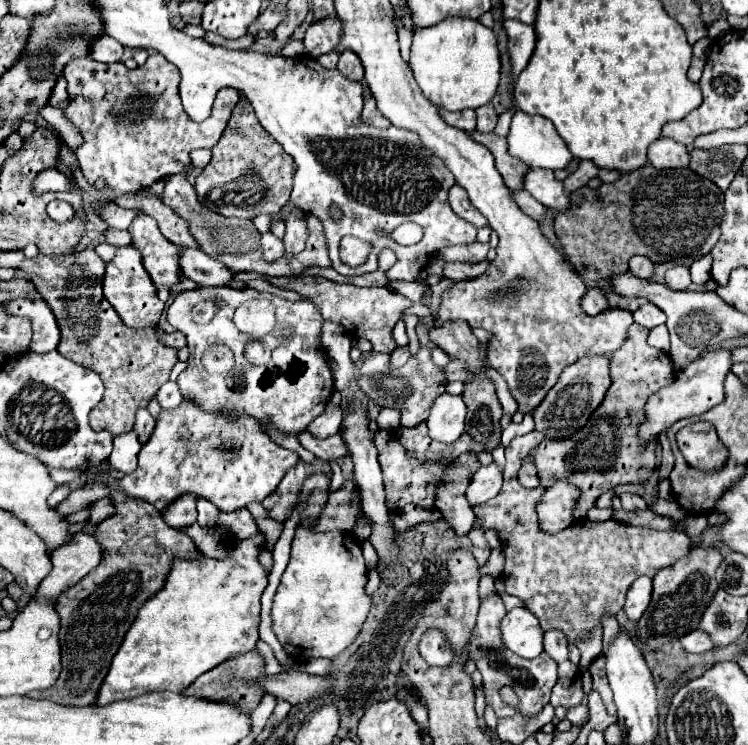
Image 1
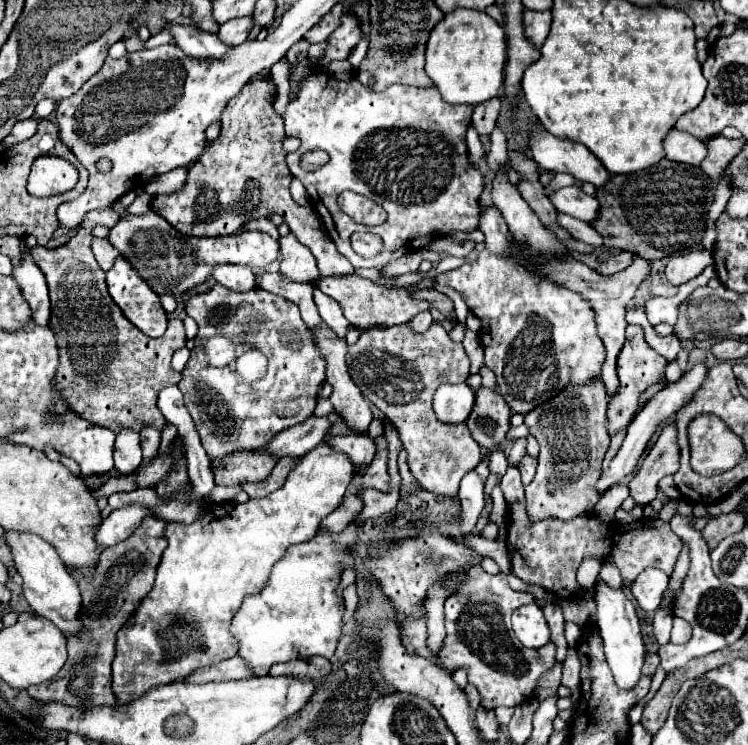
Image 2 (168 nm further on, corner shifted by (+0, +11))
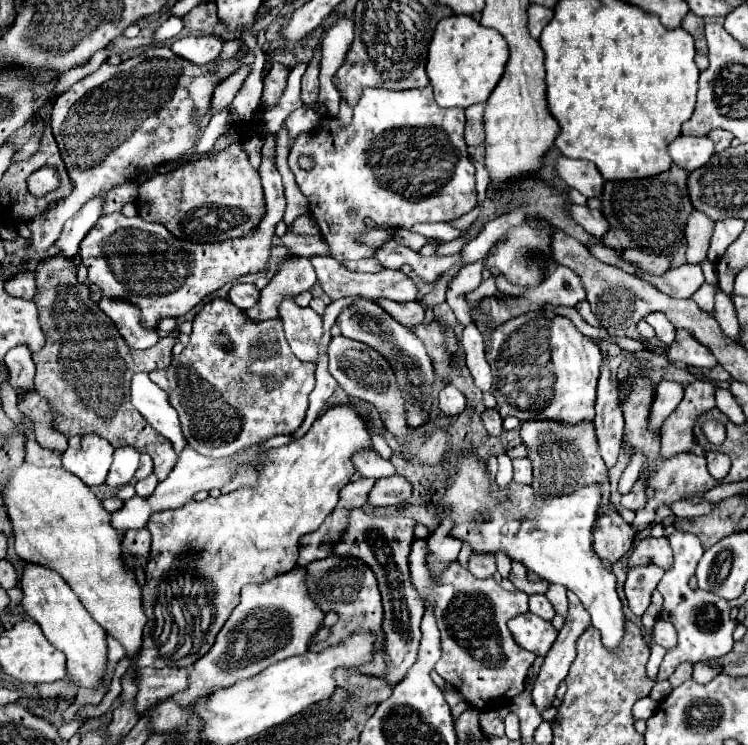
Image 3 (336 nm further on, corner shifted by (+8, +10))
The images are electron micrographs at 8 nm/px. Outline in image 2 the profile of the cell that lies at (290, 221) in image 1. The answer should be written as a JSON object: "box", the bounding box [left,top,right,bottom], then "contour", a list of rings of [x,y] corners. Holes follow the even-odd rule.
{"box":[279,233,319,283],"contour":[[[293,233],[281,237],[281,269],[279,273],[289,279],[289,281],[297,281],[297,283],[313,283],[317,281],[319,269],[315,265],[315,257],[311,255],[311,251],[301,245]]]}

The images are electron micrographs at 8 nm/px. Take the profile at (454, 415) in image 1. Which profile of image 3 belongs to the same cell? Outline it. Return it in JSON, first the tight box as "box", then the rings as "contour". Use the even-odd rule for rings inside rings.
{"box":[439,384,465,416],"contour":[[[447,384],[439,392],[439,410],[447,416],[457,416],[465,410],[465,396],[453,384]]]}

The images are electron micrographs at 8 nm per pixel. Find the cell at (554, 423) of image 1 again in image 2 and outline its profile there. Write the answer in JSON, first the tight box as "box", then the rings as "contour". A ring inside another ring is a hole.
{"box":[525,381,609,523],"contour":[[[595,381],[587,387],[575,387],[575,389],[565,389],[559,393],[553,401],[547,401],[533,409],[531,413],[525,415],[525,425],[529,429],[529,435],[533,435],[539,445],[539,467],[535,479],[525,487],[525,509],[529,521],[537,523],[547,517],[557,517],[557,519],[573,519],[575,515],[581,515],[583,511],[593,511],[595,507],[595,481],[601,475],[601,463],[603,457],[609,449],[609,433],[607,433],[607,393],[603,389],[603,381]]]}

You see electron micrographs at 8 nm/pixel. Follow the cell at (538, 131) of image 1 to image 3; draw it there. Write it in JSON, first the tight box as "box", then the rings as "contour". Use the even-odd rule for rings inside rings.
{"box":[555,156,605,196],"contour":[[[559,156],[555,162],[555,172],[567,186],[579,190],[583,196],[601,196],[605,180],[599,174],[597,166],[593,166],[591,162]]]}

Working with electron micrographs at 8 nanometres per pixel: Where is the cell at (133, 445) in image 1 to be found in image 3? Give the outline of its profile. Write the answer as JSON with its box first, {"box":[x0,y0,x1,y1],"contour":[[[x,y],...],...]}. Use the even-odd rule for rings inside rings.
{"box":[107,446,139,488],"contour":[[[133,446],[115,448],[113,464],[111,464],[111,470],[107,474],[107,484],[113,488],[127,484],[133,478],[137,466],[139,466],[139,452],[135,452]]]}

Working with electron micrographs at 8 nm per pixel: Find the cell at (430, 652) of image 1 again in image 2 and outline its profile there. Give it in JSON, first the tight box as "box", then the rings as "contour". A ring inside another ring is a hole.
{"box":[439,567,555,709],"contour":[[[473,567],[467,571],[465,581],[461,583],[461,587],[447,599],[447,639],[445,645],[439,653],[439,661],[447,671],[457,671],[457,669],[465,669],[467,671],[467,679],[471,685],[477,687],[479,695],[481,695],[481,705],[485,709],[495,709],[495,707],[515,707],[521,705],[523,701],[533,697],[537,679],[549,671],[555,663],[555,645],[549,643],[541,649],[527,649],[521,645],[521,641],[515,637],[513,629],[511,629],[511,621],[509,615],[527,603],[533,603],[535,597],[531,593],[523,593],[523,591],[513,591],[507,585],[507,575],[499,573],[499,575],[489,575],[485,573],[481,567]]]}

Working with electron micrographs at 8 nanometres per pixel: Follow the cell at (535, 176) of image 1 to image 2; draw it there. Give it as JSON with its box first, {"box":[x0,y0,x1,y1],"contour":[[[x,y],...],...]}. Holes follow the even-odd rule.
{"box":[551,187,599,223],"contour":[[[569,187],[569,189],[559,189],[557,193],[553,193],[551,203],[555,205],[555,209],[559,213],[577,217],[585,223],[593,223],[599,215],[599,201],[585,195],[581,191],[581,187]]]}

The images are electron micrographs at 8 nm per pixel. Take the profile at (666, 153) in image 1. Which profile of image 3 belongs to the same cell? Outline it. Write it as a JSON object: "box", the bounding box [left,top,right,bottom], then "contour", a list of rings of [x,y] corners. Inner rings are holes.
{"box":[667,136,713,172],"contour":[[[679,136],[667,146],[667,150],[669,150],[671,160],[677,166],[681,166],[687,172],[693,172],[693,170],[701,168],[703,164],[707,164],[707,160],[713,154],[713,142],[707,136],[703,136],[703,138]]]}

